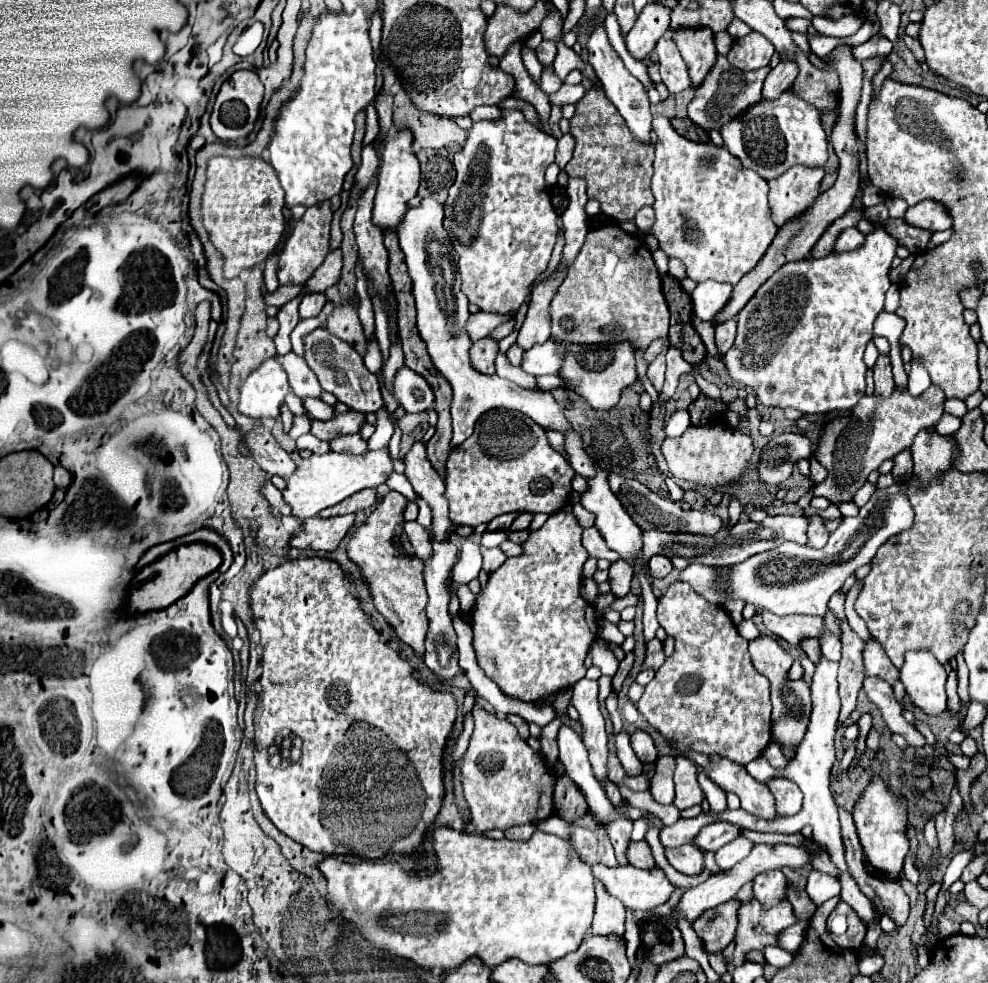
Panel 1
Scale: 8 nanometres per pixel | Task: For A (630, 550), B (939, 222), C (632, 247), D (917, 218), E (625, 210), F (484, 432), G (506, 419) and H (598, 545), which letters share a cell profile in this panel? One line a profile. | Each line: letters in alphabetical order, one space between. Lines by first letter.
A
B D
C
E
F G
H

